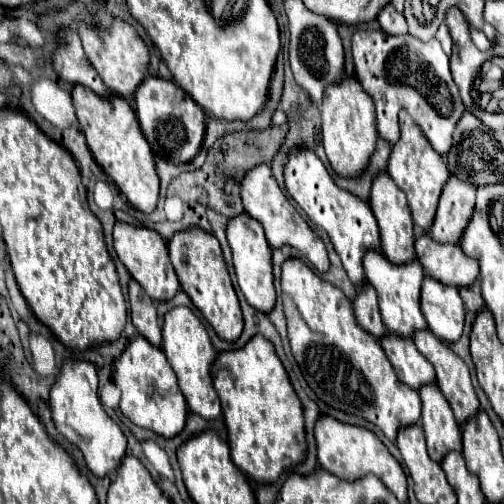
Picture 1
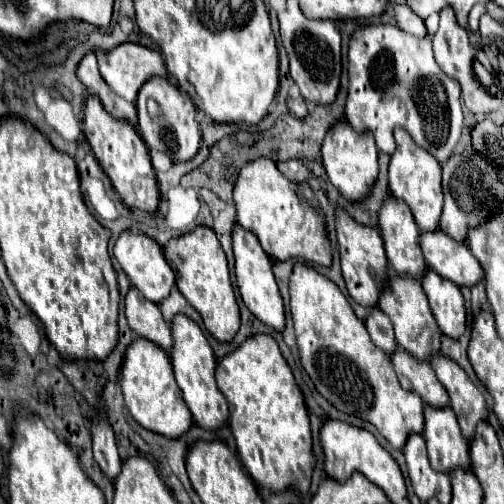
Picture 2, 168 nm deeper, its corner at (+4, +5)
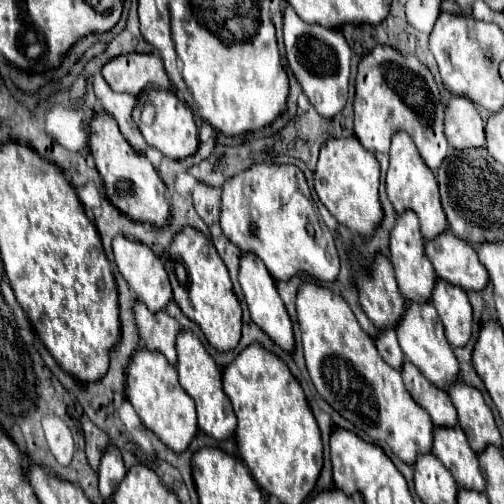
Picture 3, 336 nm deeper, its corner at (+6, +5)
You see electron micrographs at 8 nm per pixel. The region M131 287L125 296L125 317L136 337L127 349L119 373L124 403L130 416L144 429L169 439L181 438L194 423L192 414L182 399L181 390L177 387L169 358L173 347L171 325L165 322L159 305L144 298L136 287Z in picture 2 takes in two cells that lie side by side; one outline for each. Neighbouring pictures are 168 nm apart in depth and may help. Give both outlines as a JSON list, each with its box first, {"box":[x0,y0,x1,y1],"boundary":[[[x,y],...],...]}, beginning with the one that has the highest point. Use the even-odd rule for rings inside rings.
[{"box":[125,287,173,353],"boundary":[[[131,287],[125,296],[125,317],[128,326],[135,336],[150,340],[157,347],[169,353],[173,347],[171,325],[165,322],[159,305],[144,298],[136,287]]]},{"box":[119,337,194,439],"boundary":[[[135,337],[127,349],[119,373],[119,386],[130,416],[146,430],[169,439],[181,438],[194,425],[181,390],[178,389],[169,353],[150,340]]]}]

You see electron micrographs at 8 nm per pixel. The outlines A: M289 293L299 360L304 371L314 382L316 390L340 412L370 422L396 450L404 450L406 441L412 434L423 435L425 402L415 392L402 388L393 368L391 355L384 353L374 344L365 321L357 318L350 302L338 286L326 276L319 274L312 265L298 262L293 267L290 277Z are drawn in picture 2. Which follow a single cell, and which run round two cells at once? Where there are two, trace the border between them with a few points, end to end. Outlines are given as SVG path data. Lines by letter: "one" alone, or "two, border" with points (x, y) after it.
A: one

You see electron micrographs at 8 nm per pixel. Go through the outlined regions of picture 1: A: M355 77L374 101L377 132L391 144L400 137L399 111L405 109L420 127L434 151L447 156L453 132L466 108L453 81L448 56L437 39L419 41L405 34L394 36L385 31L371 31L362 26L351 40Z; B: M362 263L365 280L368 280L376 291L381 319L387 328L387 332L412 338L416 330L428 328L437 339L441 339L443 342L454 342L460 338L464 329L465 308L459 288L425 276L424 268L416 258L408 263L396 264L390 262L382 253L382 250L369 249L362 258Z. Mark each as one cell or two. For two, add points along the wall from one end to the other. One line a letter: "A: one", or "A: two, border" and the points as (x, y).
A: one
B: two, border (424, 275), (420, 285), (419, 306), (427, 327)

